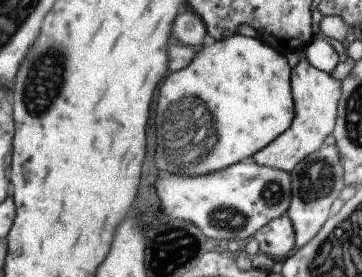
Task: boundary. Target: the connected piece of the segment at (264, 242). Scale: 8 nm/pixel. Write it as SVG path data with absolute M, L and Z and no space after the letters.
M286 214L274 218L258 228L253 234L259 246L259 252L269 258L286 258L295 249L292 224Z

